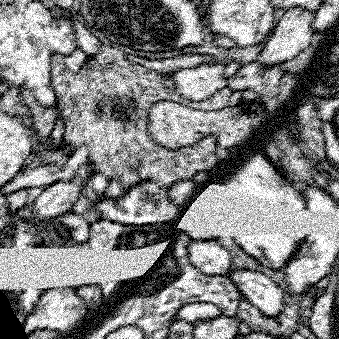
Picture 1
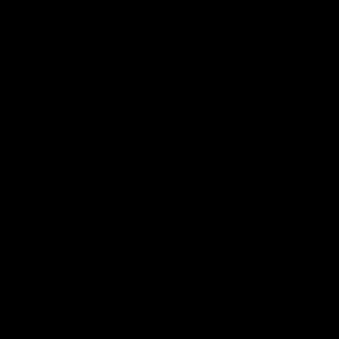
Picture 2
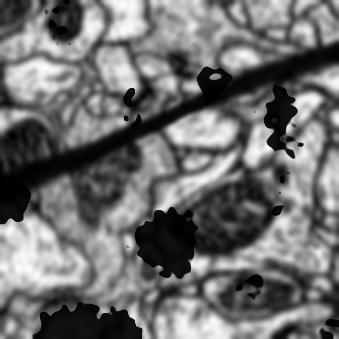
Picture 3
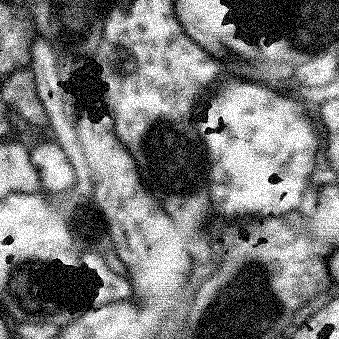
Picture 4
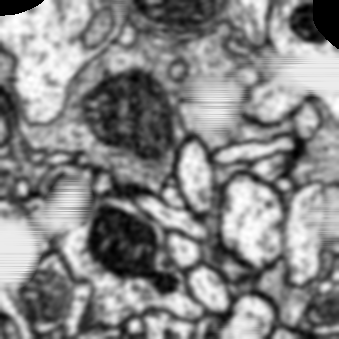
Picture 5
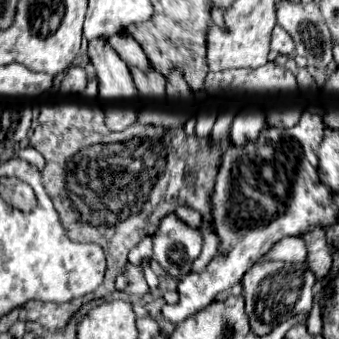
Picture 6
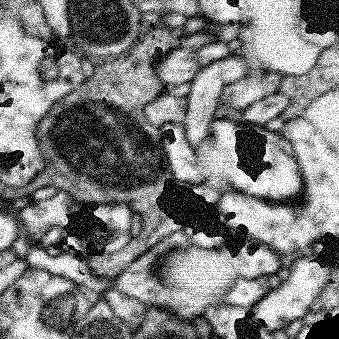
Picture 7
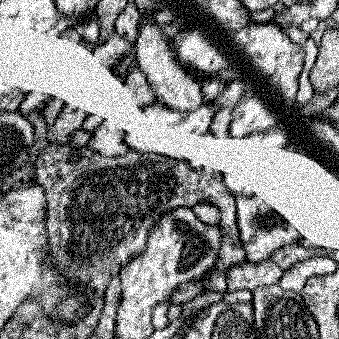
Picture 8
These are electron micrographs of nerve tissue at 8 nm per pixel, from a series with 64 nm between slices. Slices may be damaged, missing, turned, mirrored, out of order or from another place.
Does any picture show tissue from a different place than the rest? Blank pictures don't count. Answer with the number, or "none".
4

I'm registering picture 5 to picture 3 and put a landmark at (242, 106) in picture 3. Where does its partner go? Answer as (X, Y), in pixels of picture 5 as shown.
(216, 231)

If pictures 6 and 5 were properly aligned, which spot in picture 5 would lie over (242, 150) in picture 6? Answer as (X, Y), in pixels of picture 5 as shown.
(156, 237)

